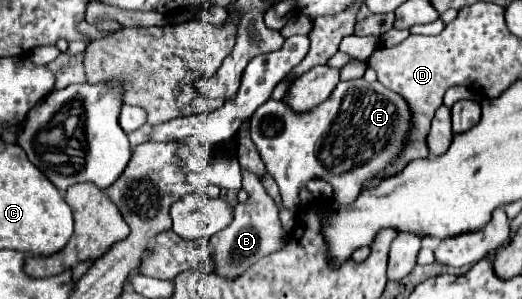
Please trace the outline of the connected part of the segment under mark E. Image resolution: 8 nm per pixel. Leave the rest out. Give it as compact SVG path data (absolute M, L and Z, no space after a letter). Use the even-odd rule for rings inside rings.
M366 80L338 82L336 90L330 94L326 102L302 114L288 108L288 104L284 104L282 100L270 98L254 112L252 124L250 124L252 142L256 144L268 174L280 186L284 208L292 212L298 212L296 206L300 206L300 200L298 200L300 186L304 186L312 178L322 178L330 182L334 188L334 198L342 206L350 206L360 194L362 180L376 176L378 172L382 172L382 168L388 168L388 164L392 164L392 160L402 150L408 130L410 130L410 110L408 110L408 104L402 100L402 96L398 96L396 92L390 92L380 82L370 84Z

